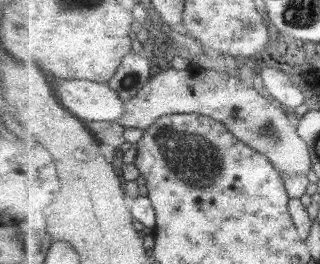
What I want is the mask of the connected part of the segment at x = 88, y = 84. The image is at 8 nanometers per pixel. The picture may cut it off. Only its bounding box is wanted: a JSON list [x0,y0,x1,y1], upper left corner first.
[53,79,126,121]

